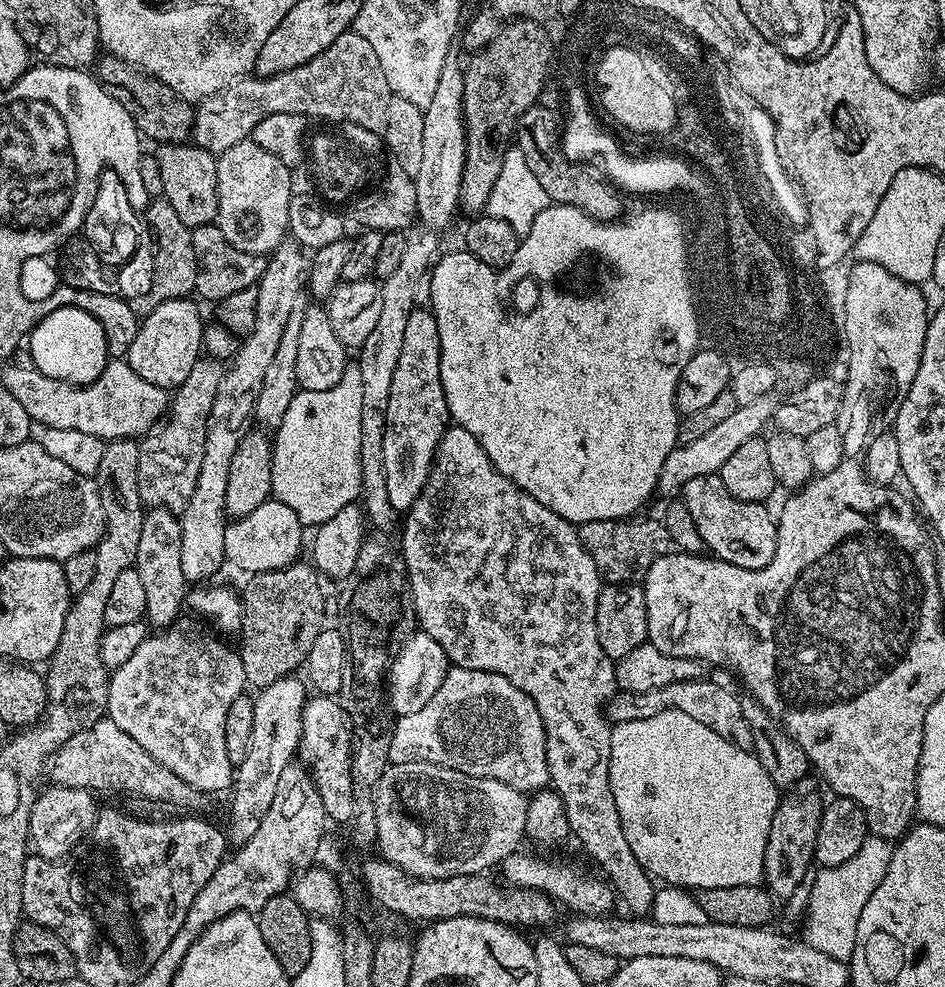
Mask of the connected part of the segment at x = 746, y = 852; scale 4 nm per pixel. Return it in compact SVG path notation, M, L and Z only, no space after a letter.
M678 710L654 714L654 718L642 718L638 722L622 722L612 729L610 742L610 790L614 790L614 802L618 805L618 818L622 818L622 830L626 833L626 842L634 850L634 858L644 867L645 872L657 881L668 886L679 886L689 890L698 888L717 888L718 886L742 886L743 884L760 884L764 875L764 855L770 834L770 822L774 818L776 805L782 796L776 783L762 770L762 762L747 748L739 748L714 730L702 726L694 718Z

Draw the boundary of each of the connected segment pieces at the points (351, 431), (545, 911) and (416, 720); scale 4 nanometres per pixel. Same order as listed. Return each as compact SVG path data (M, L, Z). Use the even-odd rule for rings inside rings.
M349 366L338 386L330 386L330 390L300 390L290 402L286 418L280 420L274 432L272 496L290 506L305 526L330 522L342 506L357 503L361 495L361 446L362 370Z
M375 858L376 860L368 860L364 864L364 876L362 872L362 884L366 889L369 897L373 896L382 907L388 912L393 912L396 916L405 916L408 920L424 920L423 922L431 922L433 920L445 920L446 918L458 918L459 916L481 916L483 920L498 920L502 924L510 924L513 926L526 926L530 924L552 924L556 920L556 912L558 913L558 905L556 901L551 900L544 892L539 892L533 888L514 888L511 886L503 886L499 888L494 881L491 880L491 875L481 874L479 876L451 876L450 878L418 878L411 876L402 871L398 866L394 866L389 860L383 858Z
M449 667L442 686L435 691L430 702L422 710L406 714L395 721L388 762L430 762L458 770L462 774L506 782L506 786L514 786L514 790L525 794L539 792L550 784L546 766L546 730L542 726L542 714L538 714L538 706L534 706L532 699L518 690L514 682L506 682L502 674L486 670Z

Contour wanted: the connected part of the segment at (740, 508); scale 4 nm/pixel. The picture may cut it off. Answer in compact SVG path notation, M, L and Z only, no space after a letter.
M718 474L690 478L682 490L682 499L686 510L690 510L690 518L694 518L694 526L698 526L698 534L702 534L705 549L716 559L753 572L765 568L774 558L778 531L774 516L772 520L764 504L734 498L734 494L722 486L722 478Z

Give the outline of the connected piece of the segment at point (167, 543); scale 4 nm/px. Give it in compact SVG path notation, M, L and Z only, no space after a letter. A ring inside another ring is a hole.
M149 507L142 522L142 535L138 541L135 570L146 593L146 620L153 629L170 628L174 621L181 619L186 608L186 597L190 591L190 582L182 574L182 526L177 513L168 508Z

